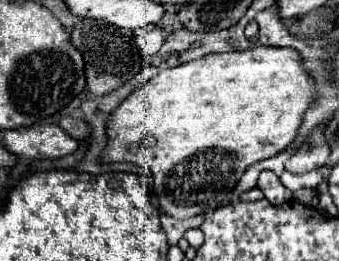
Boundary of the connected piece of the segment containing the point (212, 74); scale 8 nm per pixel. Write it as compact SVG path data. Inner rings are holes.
M258 46L258 48L250 48L244 52L228 52L228 54L208 54L202 56L198 60L180 64L176 68L168 68L158 72L156 76L152 76L144 86L140 86L138 90L134 90L118 108L114 108L116 112L112 112L108 116L106 122L106 134L108 134L108 142L104 146L104 154L102 154L102 164L112 164L112 162L136 162L144 168L148 168L152 172L154 178L154 194L158 198L158 206L160 210L164 210L168 216L174 216L178 220L196 216L196 214L206 214L222 204L226 204L230 200L232 190L236 188L240 176L246 172L246 168L254 162L266 160L276 156L278 152L284 152L286 146L294 140L298 126L302 124L302 116L304 110L310 106L314 98L314 84L310 80L310 76L304 72L302 68L302 58L298 52L290 50L290 48L272 48L272 46Z

